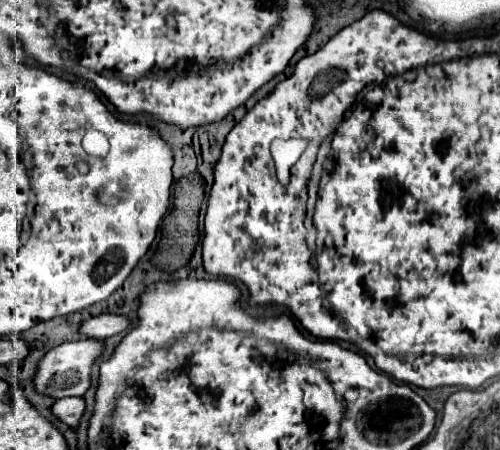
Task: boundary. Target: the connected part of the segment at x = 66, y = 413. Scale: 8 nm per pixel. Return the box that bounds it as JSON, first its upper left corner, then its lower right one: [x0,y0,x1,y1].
[52,398,86,428]

